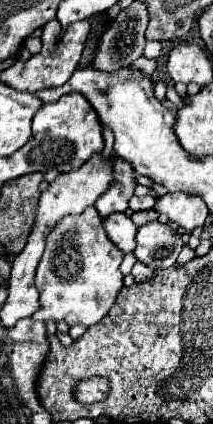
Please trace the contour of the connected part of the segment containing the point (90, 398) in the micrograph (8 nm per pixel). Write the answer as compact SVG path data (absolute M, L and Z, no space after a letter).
M91 377L87 381L81 381L75 389L75 397L81 403L95 403L95 401L103 401L107 397L109 391L109 383L101 377Z

